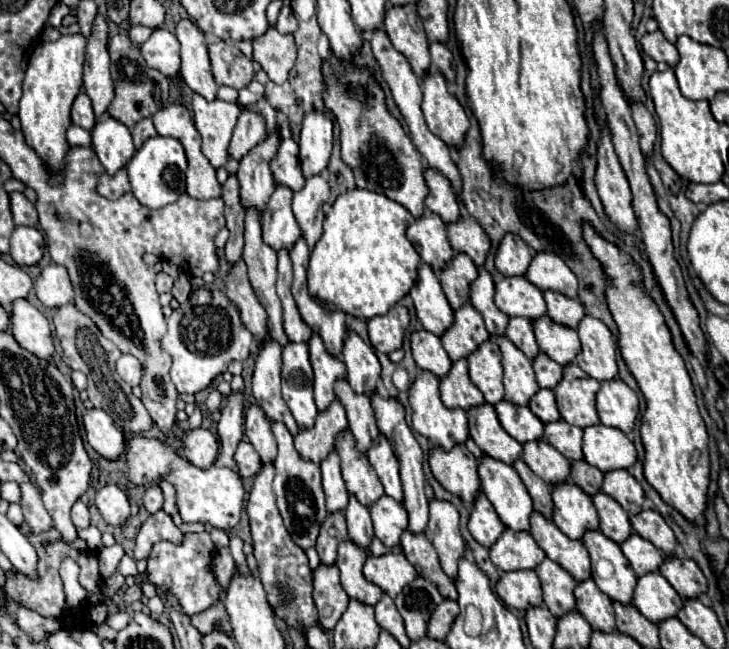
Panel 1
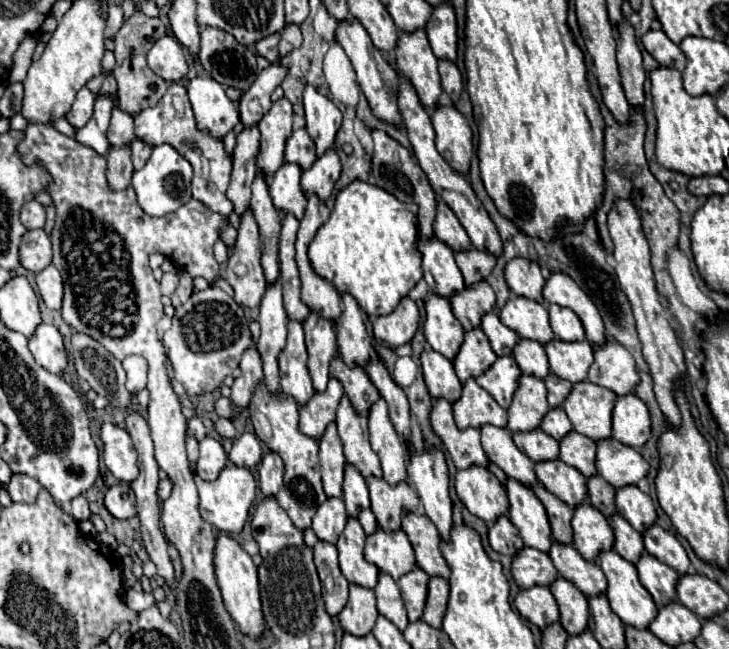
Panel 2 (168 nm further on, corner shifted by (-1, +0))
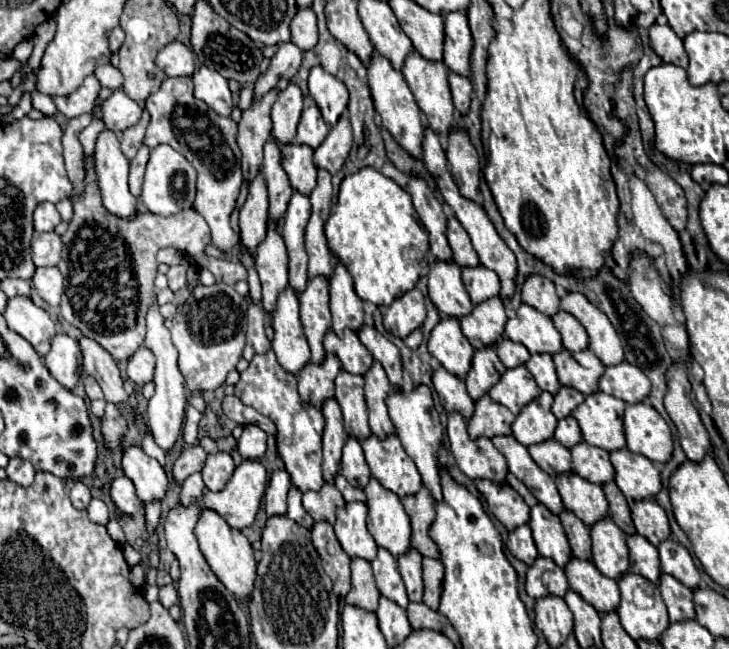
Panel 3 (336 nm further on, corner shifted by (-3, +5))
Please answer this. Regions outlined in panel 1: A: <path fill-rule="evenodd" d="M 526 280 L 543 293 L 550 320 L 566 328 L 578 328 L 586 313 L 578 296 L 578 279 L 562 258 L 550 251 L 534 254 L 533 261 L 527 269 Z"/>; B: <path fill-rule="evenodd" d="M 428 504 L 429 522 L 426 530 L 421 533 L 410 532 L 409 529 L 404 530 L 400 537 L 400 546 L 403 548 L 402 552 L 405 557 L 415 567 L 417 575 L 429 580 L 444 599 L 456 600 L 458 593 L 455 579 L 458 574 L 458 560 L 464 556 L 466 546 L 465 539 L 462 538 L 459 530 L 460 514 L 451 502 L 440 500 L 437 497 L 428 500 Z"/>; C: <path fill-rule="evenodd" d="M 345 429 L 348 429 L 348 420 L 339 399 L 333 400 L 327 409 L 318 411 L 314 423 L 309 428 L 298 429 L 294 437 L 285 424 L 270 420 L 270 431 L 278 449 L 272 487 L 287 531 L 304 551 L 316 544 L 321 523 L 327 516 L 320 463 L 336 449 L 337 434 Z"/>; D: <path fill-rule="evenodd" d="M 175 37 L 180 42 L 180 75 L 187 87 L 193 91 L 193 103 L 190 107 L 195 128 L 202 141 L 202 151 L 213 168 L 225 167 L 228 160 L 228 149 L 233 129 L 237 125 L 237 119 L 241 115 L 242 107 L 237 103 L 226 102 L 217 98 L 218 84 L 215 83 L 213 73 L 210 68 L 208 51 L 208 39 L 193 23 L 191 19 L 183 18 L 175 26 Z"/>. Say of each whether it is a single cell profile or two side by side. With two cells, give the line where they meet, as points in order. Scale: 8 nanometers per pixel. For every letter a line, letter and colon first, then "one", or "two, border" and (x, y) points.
A: two, border (543, 293), (548, 290), (557, 291), (568, 297), (578, 299)
B: two, border (424, 530), (426, 537), (434, 547), (440, 567), (454, 581)
C: two, border (294, 437), (294, 448), (303, 457), (319, 464)
D: two, border (194, 93), (200, 93), (210, 100), (215, 96)

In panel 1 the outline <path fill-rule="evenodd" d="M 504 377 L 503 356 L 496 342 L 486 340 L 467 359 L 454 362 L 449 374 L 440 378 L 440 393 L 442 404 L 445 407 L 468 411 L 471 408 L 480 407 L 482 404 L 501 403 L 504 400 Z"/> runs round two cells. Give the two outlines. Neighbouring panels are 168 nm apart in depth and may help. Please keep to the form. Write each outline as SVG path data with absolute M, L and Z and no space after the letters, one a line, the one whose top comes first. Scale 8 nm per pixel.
M490 339L486 340L466 360L470 379L481 390L486 403L493 407L501 403L504 400L504 367L499 345Z
M466 359L454 362L449 374L440 378L440 393L442 404L450 410L468 411L486 404L481 390L470 379Z

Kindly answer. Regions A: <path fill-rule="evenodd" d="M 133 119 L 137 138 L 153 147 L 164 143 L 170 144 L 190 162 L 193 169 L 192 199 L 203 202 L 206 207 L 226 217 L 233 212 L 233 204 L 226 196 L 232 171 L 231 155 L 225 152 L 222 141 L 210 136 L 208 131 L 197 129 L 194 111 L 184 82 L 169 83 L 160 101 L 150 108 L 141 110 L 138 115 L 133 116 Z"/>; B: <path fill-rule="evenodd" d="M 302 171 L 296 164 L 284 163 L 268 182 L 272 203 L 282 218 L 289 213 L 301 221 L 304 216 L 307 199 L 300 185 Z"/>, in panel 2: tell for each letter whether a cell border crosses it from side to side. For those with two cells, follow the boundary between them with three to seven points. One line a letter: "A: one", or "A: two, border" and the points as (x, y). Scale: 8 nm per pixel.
A: one
B: one

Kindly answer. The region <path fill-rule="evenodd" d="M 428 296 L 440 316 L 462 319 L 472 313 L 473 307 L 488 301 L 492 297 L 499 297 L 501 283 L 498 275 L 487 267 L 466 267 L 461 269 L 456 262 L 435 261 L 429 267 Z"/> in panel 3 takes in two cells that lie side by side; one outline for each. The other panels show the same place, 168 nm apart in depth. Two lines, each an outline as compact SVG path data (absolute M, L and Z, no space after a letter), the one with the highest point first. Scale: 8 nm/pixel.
M435 261L429 271L428 296L439 315L459 320L470 315L475 305L464 288L460 266L453 261Z
M466 267L461 269L464 288L472 301L472 305L480 305L492 297L499 297L501 283L498 275L487 267Z

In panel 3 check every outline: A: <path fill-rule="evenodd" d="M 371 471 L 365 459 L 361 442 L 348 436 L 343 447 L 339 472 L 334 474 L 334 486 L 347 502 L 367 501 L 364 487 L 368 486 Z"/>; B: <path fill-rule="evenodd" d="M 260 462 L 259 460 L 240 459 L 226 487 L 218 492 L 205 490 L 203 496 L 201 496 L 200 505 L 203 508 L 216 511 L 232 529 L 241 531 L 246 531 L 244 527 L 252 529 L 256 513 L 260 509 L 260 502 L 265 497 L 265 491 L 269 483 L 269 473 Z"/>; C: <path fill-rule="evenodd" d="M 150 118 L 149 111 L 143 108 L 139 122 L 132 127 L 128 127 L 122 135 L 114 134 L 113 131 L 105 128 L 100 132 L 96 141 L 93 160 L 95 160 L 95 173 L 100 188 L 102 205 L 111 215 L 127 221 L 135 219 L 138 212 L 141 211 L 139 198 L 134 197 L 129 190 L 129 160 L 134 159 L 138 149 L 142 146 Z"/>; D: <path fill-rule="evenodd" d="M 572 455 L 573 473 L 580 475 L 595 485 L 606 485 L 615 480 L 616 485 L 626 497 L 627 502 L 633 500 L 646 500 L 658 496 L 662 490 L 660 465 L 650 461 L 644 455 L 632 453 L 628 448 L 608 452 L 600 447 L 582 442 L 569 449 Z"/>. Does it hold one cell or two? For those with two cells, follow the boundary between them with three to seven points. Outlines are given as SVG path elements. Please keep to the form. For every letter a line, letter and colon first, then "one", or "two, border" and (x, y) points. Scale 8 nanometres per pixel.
A: two, border (339, 471), (351, 484), (362, 490)
B: one
C: two, border (120, 135), (120, 150), (129, 159)
D: two, border (609, 452), (608, 458), (614, 471), (615, 479)

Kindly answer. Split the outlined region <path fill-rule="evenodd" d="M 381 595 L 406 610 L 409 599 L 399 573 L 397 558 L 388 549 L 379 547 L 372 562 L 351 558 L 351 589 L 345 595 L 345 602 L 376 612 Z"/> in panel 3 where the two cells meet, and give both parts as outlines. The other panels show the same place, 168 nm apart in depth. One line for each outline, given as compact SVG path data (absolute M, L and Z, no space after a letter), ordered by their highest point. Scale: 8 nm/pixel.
M379 547L371 565L380 594L385 595L406 610L409 599L404 581L399 573L397 558L393 557L388 549Z
M351 558L351 589L345 595L346 604L376 612L380 596L371 562L367 559Z

